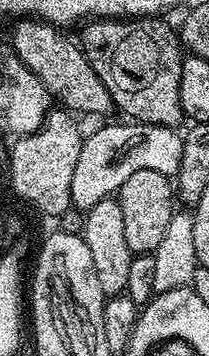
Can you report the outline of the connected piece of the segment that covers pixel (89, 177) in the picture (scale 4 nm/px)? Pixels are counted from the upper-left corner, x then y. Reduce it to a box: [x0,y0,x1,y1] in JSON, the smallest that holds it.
[71,121,182,209]

